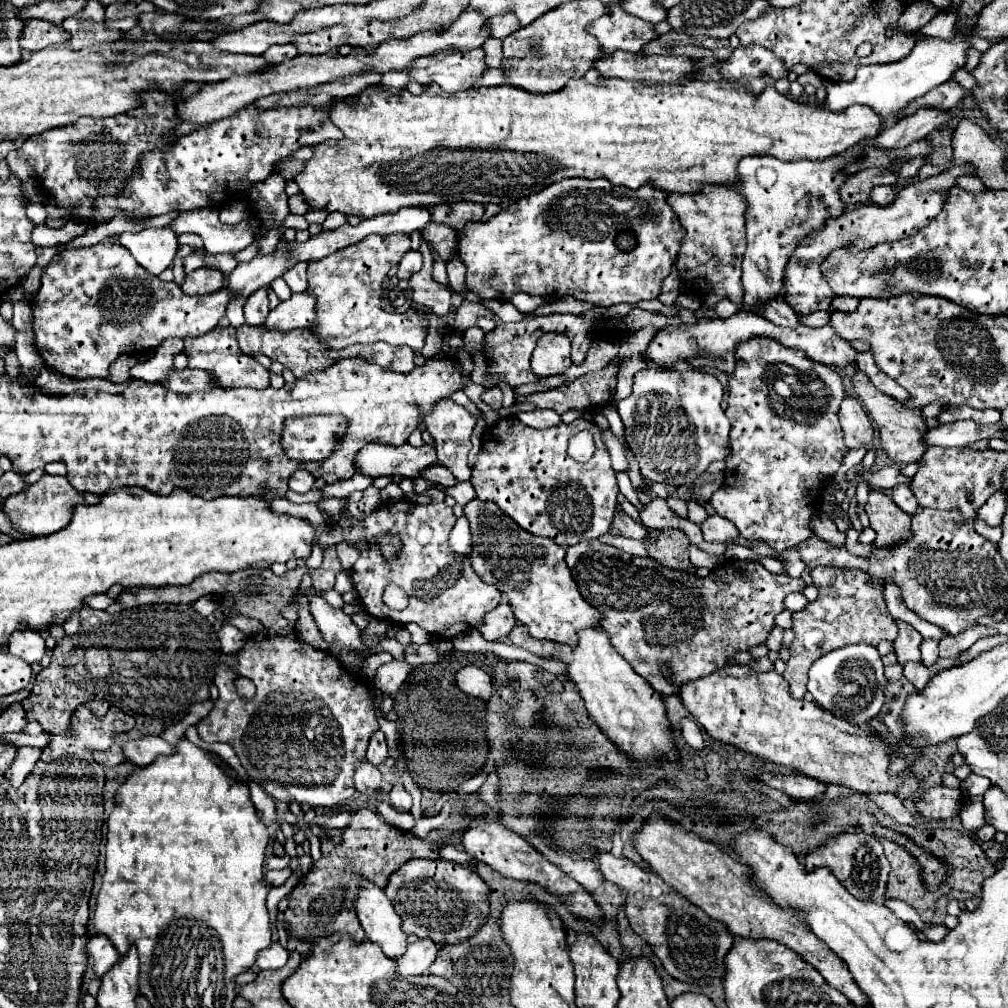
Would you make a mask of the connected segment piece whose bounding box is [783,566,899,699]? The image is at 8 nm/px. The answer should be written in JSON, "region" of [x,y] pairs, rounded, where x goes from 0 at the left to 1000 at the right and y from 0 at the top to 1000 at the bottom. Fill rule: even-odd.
{"region":[[[820,562],[808,563],[804,570],[813,592],[803,596],[797,606],[787,608],[789,636],[785,640],[785,654],[781,656],[781,664],[777,668],[789,693],[799,691],[803,662],[818,648],[850,638],[870,642],[872,636],[888,636],[892,630],[890,616],[884,612],[876,592],[878,578],[874,574],[860,572],[850,564],[840,564],[839,568],[836,564]]]}

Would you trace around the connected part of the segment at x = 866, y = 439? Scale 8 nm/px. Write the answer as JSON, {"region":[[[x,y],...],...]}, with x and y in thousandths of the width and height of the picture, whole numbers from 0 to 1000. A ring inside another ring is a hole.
{"region":[[[840,392],[836,396],[834,406],[832,406],[832,416],[834,416],[838,439],[842,445],[858,443],[858,447],[862,447],[868,441],[868,426],[858,406],[846,392]]]}

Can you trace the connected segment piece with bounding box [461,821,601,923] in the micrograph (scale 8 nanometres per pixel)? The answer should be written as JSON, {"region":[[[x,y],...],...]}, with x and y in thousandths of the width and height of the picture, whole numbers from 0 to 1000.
{"region":[[[481,814],[481,816],[473,818],[473,820],[467,820],[467,822],[459,824],[457,838],[459,838],[461,846],[465,846],[469,852],[473,852],[475,856],[487,858],[489,862],[493,862],[497,868],[501,868],[505,872],[519,872],[519,874],[535,876],[535,878],[543,880],[547,886],[563,888],[561,892],[563,892],[563,896],[564,896],[564,900],[566,900],[566,904],[570,908],[586,912],[590,916],[596,916],[596,904],[590,898],[588,890],[572,874],[568,874],[563,866],[559,866],[553,858],[549,858],[543,852],[539,852],[537,846],[531,844],[519,830],[515,830],[509,824],[505,824],[495,814]]]}

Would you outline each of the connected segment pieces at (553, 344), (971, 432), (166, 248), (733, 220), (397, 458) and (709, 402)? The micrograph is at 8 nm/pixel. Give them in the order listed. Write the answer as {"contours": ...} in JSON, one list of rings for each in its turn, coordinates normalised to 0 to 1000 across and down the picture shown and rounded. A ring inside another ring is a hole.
{"contours":[[[[557,330],[539,332],[527,354],[529,370],[533,370],[535,374],[555,372],[555,370],[561,370],[564,362],[566,362],[564,336]]],[[[947,418],[943,422],[932,422],[916,430],[916,441],[934,443],[963,443],[967,438],[997,434],[993,420],[983,424],[967,422],[965,418]]],[[[170,225],[142,227],[138,231],[120,231],[116,233],[116,241],[126,245],[134,259],[154,273],[164,269],[178,249],[176,231]]],[[[697,184],[691,191],[664,191],[662,201],[676,217],[680,227],[672,267],[680,281],[686,281],[691,291],[699,291],[697,301],[709,303],[713,295],[723,295],[733,307],[737,305],[735,261],[739,251],[739,199],[733,191],[713,186]]],[[[364,439],[360,445],[354,447],[352,467],[364,473],[414,473],[418,465],[432,459],[434,451],[428,441],[410,443],[406,439],[400,439],[392,443],[382,439]]],[[[642,364],[628,376],[628,390],[612,400],[620,422],[620,438],[644,477],[668,483],[688,481],[705,457],[723,449],[723,416],[715,406],[717,384],[697,368],[670,368]]]]}

